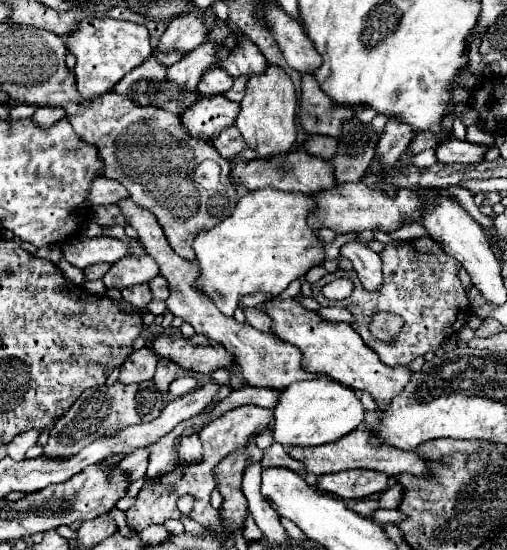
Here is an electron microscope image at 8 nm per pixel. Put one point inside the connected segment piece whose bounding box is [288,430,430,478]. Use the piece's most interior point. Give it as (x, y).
(355, 451)

